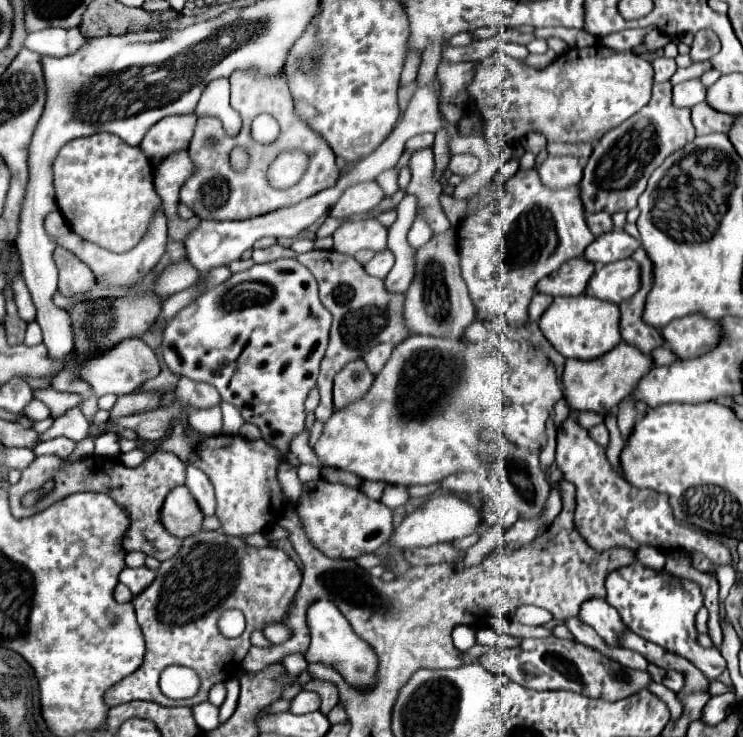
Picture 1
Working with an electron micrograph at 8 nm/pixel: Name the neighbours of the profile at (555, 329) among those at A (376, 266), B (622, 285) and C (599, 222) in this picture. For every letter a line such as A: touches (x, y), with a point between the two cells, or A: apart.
A: apart
B: touches (601, 299)
C: apart

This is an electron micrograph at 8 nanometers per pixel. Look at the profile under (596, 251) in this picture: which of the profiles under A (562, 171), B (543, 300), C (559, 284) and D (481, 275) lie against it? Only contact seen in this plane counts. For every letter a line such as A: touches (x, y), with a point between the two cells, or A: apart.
A: apart
B: apart
C: touches (590, 261)
D: touches (588, 246)

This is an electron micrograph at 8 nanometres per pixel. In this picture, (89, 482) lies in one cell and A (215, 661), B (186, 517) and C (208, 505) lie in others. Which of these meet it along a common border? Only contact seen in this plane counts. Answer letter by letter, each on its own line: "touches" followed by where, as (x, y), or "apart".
A: touches (173, 555)
B: touches (161, 512)
C: touches (185, 474)

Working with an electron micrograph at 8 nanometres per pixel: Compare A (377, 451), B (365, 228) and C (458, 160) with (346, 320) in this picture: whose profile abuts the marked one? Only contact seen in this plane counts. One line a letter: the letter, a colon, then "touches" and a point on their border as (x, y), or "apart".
A: touches (402, 342)
B: touches (342, 253)
C: apart

